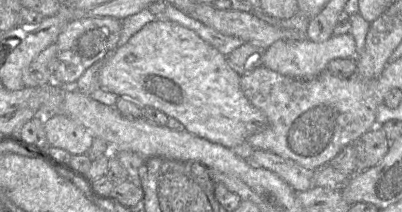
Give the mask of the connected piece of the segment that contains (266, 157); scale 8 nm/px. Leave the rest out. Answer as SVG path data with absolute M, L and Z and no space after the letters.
M254 149L249 160L255 166L278 175L297 193L315 187L314 170L307 169L291 159L261 149Z

